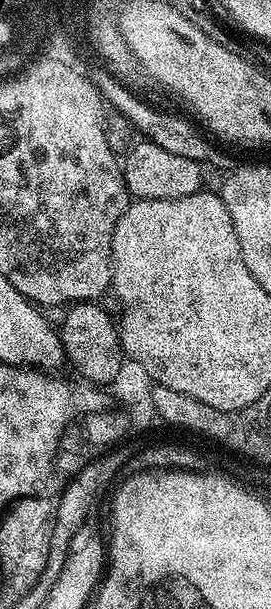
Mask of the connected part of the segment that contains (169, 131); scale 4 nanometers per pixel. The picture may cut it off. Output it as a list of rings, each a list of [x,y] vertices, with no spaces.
[[[109,70],[93,72],[92,78],[94,86],[97,87],[103,100],[113,110],[124,113],[124,117],[128,117],[128,121],[132,121],[135,132],[139,136],[145,137],[149,142],[160,145],[160,149],[168,149],[168,153],[177,153],[179,157],[188,157],[194,159],[198,163],[211,163],[212,165],[229,168],[231,166],[230,159],[222,151],[217,151],[216,148],[210,147],[211,140],[197,126],[193,127],[181,114],[170,114],[168,112],[160,112],[157,108],[147,103],[145,98],[141,98],[139,103],[134,103],[134,99],[130,99],[130,94],[126,95],[130,87],[128,86],[124,91],[122,89],[127,85],[121,78],[116,82],[110,83]]]

